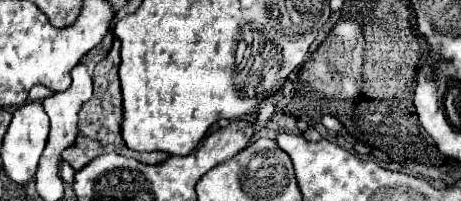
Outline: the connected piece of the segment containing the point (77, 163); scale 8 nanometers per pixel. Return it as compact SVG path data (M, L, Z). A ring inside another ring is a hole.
M114 38L114 44L108 52L108 56L94 68L92 80L94 80L94 88L96 94L90 102L84 104L84 108L80 110L80 124L78 124L78 136L76 142L66 148L62 152L62 160L70 162L70 166L74 170L80 170L82 166L86 166L92 158L102 156L106 152L116 152L134 160L140 160L144 164L158 164L164 162L168 158L166 152L136 152L130 150L122 138L122 90L120 90L120 78L118 78L118 66L120 66L120 40Z

